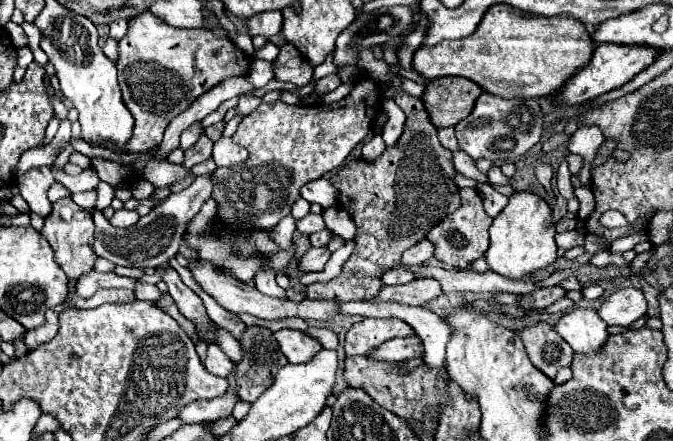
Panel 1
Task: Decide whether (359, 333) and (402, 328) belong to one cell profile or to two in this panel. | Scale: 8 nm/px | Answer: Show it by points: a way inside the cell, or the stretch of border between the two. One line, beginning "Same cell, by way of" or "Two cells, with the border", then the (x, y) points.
Same cell, by way of (381, 331)

